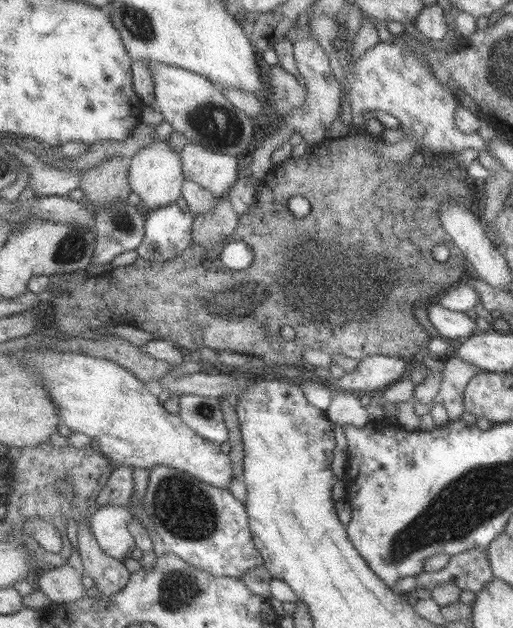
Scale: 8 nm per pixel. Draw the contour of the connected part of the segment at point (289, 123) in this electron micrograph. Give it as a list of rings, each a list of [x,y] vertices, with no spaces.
[[[305,38],[293,42],[300,75],[306,81],[305,87],[308,89],[309,97],[303,107],[290,113],[271,135],[265,137],[265,143],[263,143],[263,147],[259,147],[259,151],[261,153],[269,153],[269,157],[274,155],[279,145],[283,145],[297,131],[302,134],[307,144],[319,144],[325,138],[325,129],[340,116],[339,105],[341,105],[341,92],[343,89],[330,68],[330,58],[327,57],[319,42],[313,38]]]

